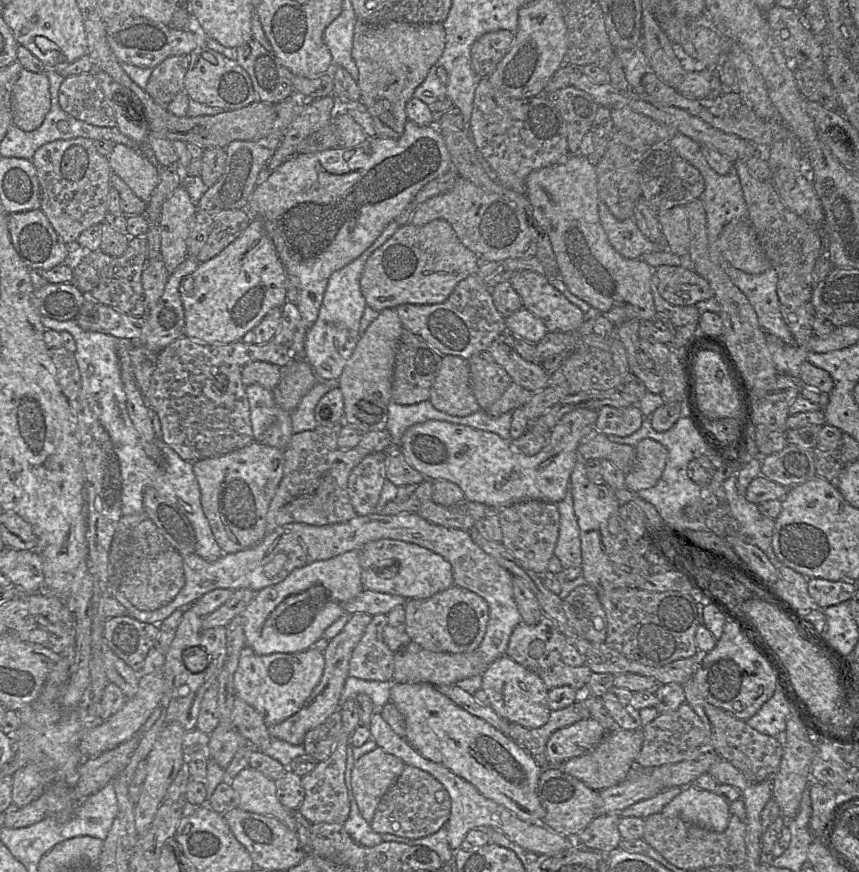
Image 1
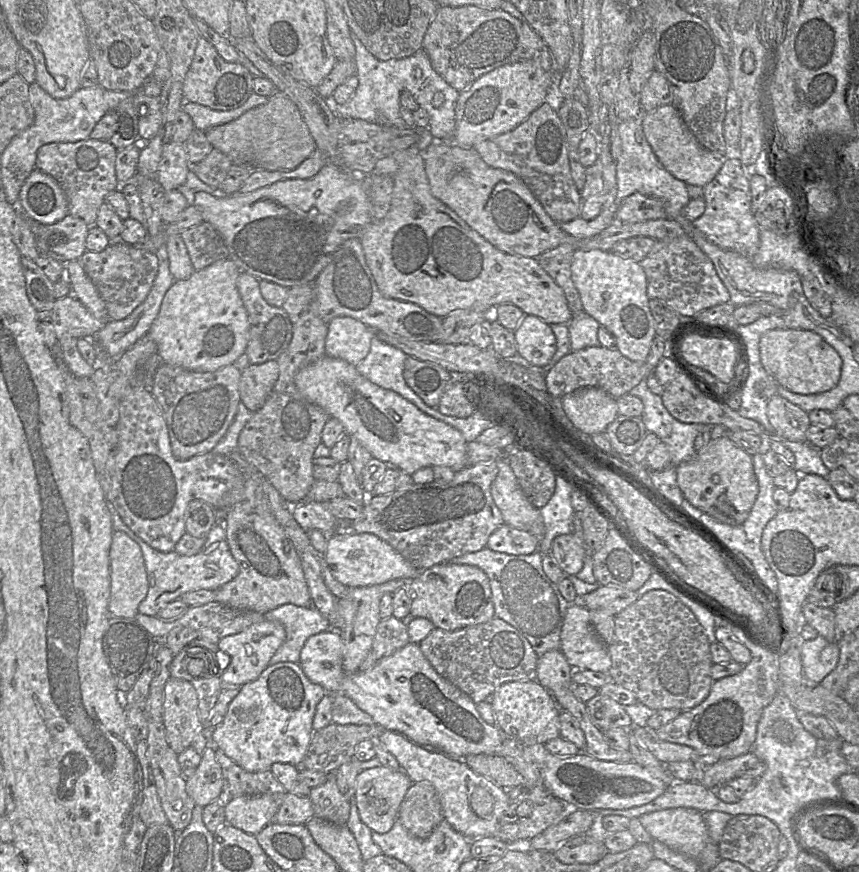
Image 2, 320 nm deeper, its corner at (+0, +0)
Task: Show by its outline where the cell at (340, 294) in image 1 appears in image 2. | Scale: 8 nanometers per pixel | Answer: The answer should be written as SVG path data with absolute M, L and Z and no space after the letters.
M335 317L328 324L325 356L357 366L368 355L375 332L351 317Z

